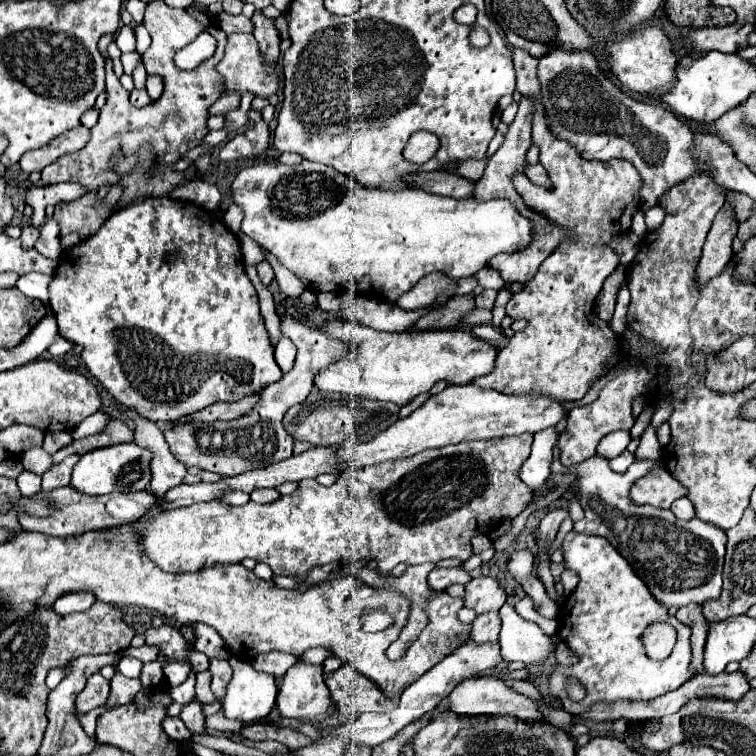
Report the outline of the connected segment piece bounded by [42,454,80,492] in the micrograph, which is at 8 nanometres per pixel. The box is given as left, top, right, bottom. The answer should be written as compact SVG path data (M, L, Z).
M78 454L68 456L60 464L54 464L48 472L44 472L42 474L42 490L48 492L48 490L60 488L60 486L68 486L70 484L70 478L72 478L72 468L76 466L78 460L80 460Z

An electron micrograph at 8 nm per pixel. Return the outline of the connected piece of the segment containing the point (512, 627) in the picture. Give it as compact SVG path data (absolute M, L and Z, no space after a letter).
M504 604L498 614L502 620L500 648L506 662L544 662L548 658L548 652L556 648L558 638L544 634L534 622L520 618L514 612L514 606Z

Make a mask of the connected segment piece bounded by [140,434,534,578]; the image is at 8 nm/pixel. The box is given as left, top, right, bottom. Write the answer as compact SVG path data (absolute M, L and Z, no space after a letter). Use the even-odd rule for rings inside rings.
M522 434L522 436L510 436L510 438L494 438L494 440L476 440L476 442L464 442L464 444L454 444L454 446L444 446L444 448L436 448L436 450L426 450L420 454L414 454L406 460L390 460L390 462L382 462L382 464L374 464L370 468L358 468L358 470L342 470L338 474L338 480L332 486L322 486L316 480L300 480L298 482L298 490L294 490L288 496L280 496L274 502L268 504L256 504L256 502L246 502L244 506L226 506L218 500L212 502L198 502L192 506L184 506L184 508L174 508L174 510L166 510L160 516L156 516L154 520L146 522L144 526L140 526L140 534L144 540L144 552L160 566L164 568L164 572L196 572L202 566L214 566L214 564L238 564L244 558L254 558L256 562L266 562L272 572L276 576L302 576L306 570L318 566L318 564L328 564L328 562L358 562L358 560L374 560L376 562L376 572L380 576L388 576L392 572L392 568L400 562L412 566L412 564L424 564L424 562L438 562L444 558L460 558L460 560L468 560L472 556L472 544L470 540L474 536L488 536L494 528L494 524L502 522L502 520L512 520L516 518L530 502L532 502L532 488L528 488L522 480L520 480L520 468L526 462L526 458L530 456L530 446L532 446L532 436L530 434Z

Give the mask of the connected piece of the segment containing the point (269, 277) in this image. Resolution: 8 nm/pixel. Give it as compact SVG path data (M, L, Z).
M260 262L258 266L258 276L260 276L260 280L262 280L262 284L264 286L268 286L272 280L274 280L274 270L272 270L272 266L270 266L270 262Z

